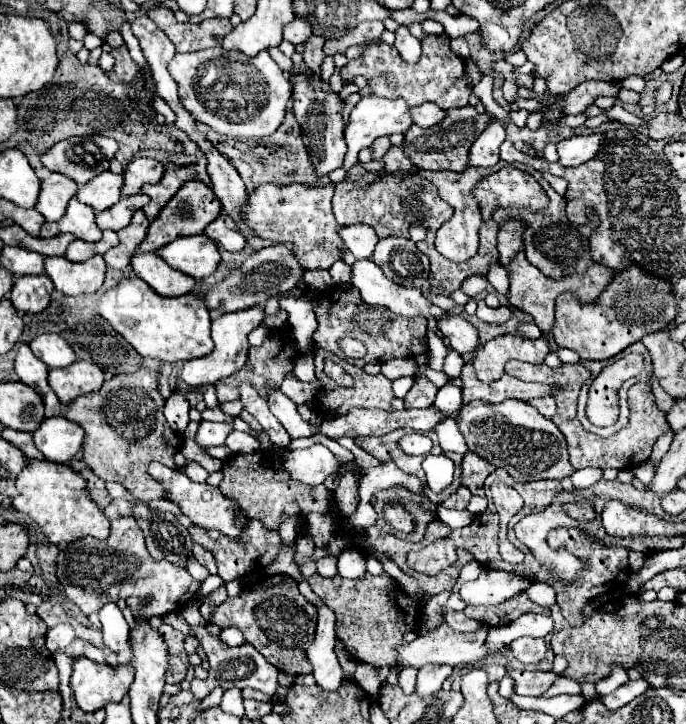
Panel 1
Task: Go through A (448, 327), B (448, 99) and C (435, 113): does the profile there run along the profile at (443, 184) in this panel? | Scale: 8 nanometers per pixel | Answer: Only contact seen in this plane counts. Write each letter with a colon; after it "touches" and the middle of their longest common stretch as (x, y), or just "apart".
A: apart
B: apart
C: apart

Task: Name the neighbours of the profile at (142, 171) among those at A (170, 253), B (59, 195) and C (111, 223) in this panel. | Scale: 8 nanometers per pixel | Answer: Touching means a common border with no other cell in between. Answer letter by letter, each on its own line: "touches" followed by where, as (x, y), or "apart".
A: apart
B: apart
C: touches (131, 195)

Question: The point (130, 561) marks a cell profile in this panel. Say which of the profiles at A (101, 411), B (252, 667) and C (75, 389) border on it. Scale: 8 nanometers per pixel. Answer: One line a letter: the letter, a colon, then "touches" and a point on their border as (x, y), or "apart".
A: apart
B: touches (187, 601)
C: apart

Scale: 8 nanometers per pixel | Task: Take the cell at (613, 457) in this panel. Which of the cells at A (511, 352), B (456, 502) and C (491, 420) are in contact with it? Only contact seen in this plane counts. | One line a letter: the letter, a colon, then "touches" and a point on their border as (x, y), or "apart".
A: touches (521, 361)
B: apart
C: touches (565, 442)

